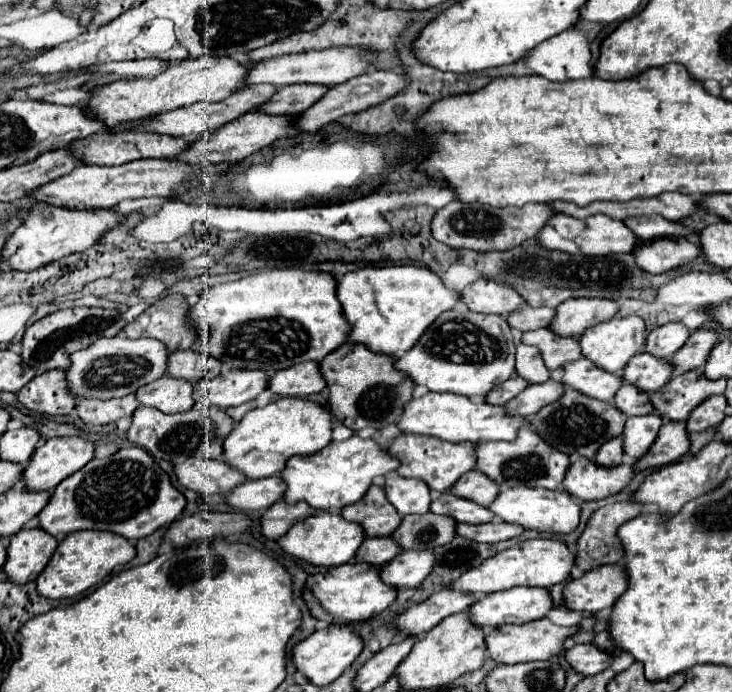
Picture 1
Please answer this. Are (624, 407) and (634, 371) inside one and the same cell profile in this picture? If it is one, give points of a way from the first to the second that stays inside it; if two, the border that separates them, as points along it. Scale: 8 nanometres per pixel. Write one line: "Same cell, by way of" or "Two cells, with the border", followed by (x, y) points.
Two cells, with the border (624, 383), (630, 383), (630, 386), (636, 387), (639, 391), (645, 392), (646, 394), (650, 394)

